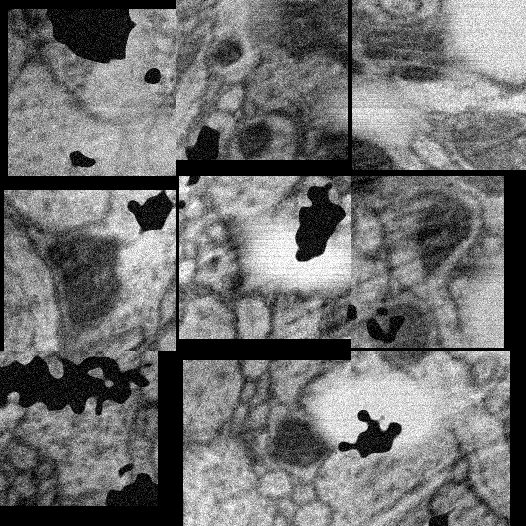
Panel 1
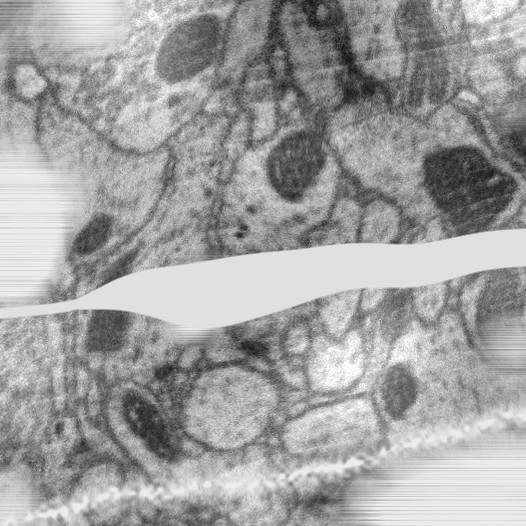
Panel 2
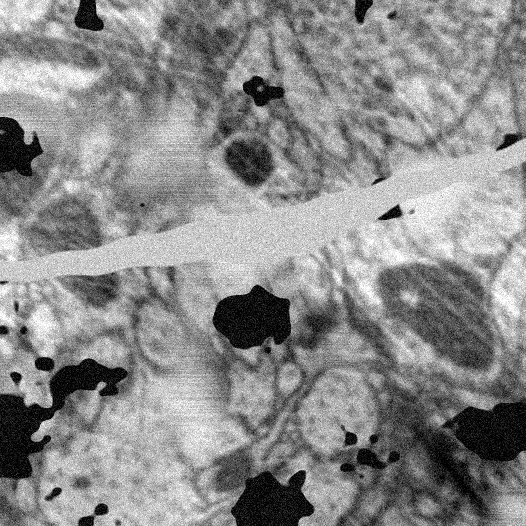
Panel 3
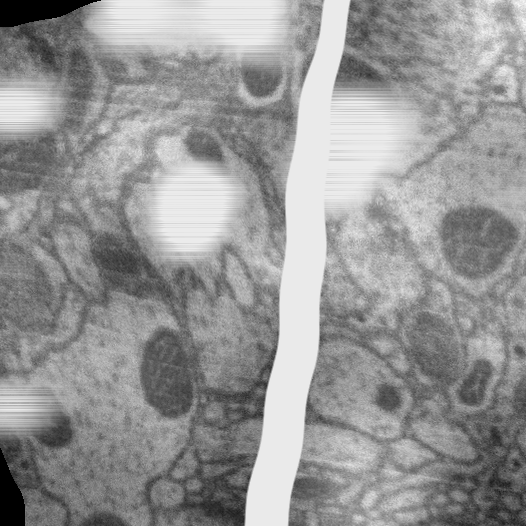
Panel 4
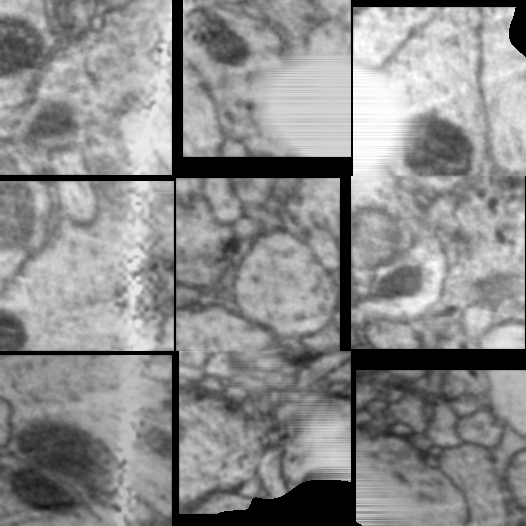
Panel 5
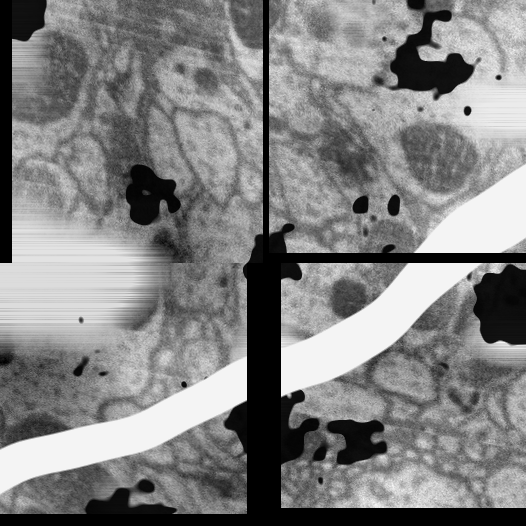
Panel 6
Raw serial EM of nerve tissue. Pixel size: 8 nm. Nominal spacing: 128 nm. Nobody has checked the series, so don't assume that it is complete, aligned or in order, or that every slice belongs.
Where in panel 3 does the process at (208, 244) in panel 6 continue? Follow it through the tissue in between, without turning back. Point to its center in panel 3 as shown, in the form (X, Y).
(251, 392)

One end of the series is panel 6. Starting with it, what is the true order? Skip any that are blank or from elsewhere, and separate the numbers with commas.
6, 4, 5, 2, 3, 1

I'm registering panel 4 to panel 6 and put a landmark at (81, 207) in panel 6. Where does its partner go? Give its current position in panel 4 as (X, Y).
(69, 277)

